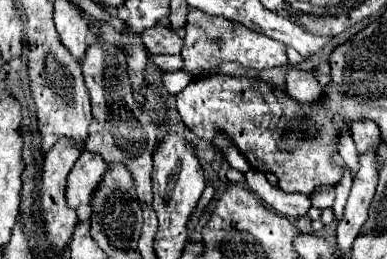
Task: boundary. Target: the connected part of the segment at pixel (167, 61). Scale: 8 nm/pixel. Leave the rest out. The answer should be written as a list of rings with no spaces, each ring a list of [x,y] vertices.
[[[153,55],[151,59],[163,71],[179,71],[183,67],[183,57],[181,55]]]

